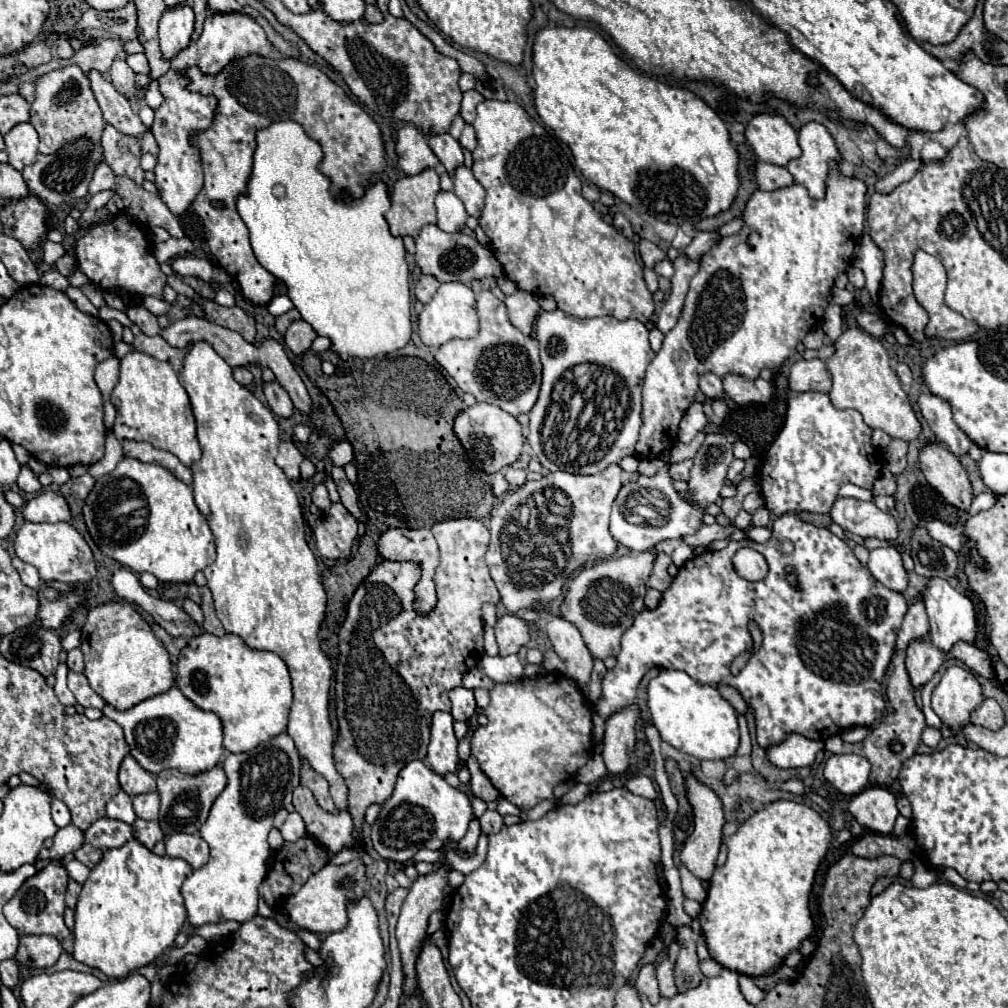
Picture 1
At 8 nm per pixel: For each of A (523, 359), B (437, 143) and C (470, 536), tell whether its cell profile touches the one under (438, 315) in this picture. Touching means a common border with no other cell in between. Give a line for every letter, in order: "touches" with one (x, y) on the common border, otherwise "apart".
A: touches (470, 337)
B: apart
C: apart

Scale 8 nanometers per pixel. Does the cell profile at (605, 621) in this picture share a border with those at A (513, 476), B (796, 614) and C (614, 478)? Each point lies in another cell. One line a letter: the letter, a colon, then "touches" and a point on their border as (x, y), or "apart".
A: apart
B: touches (627, 628)
C: touches (589, 564)

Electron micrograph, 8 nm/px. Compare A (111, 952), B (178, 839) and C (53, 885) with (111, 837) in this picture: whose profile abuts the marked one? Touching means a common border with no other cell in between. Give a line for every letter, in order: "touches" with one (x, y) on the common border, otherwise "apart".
A: touches (118, 846)
B: apart
C: apart

